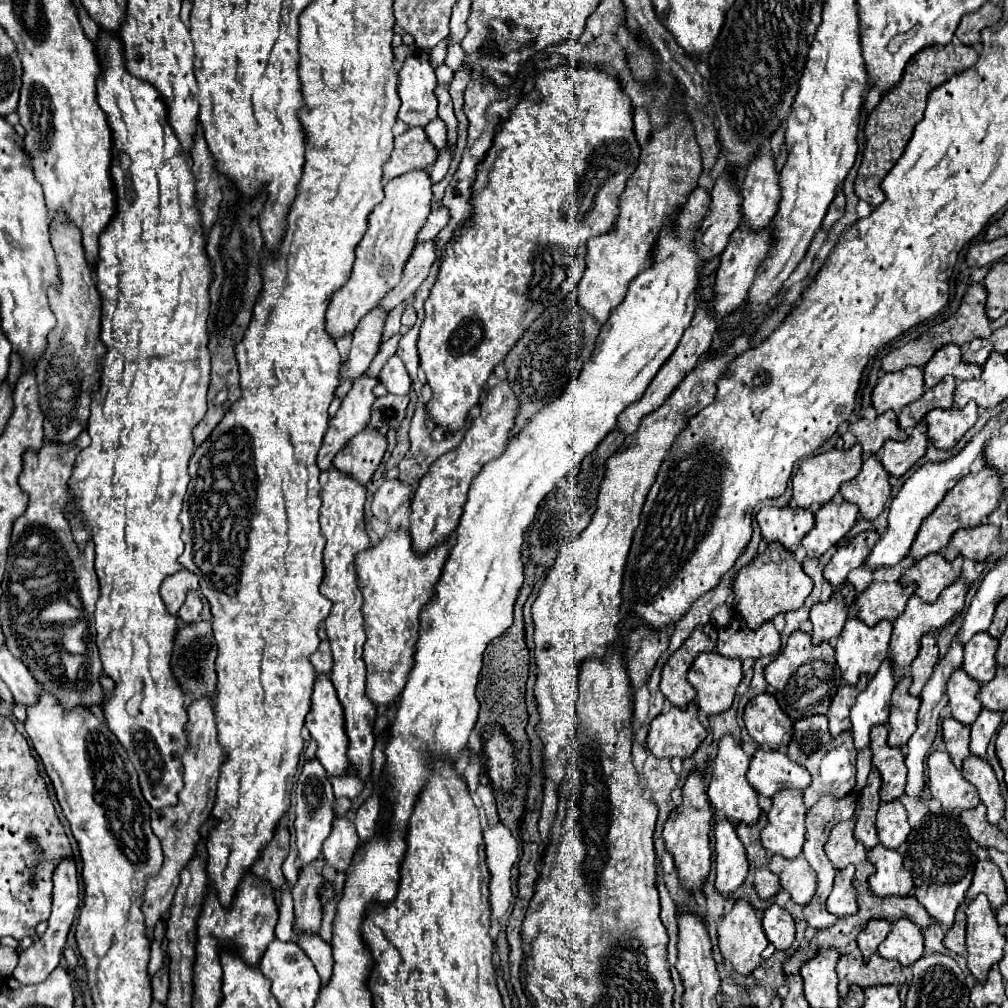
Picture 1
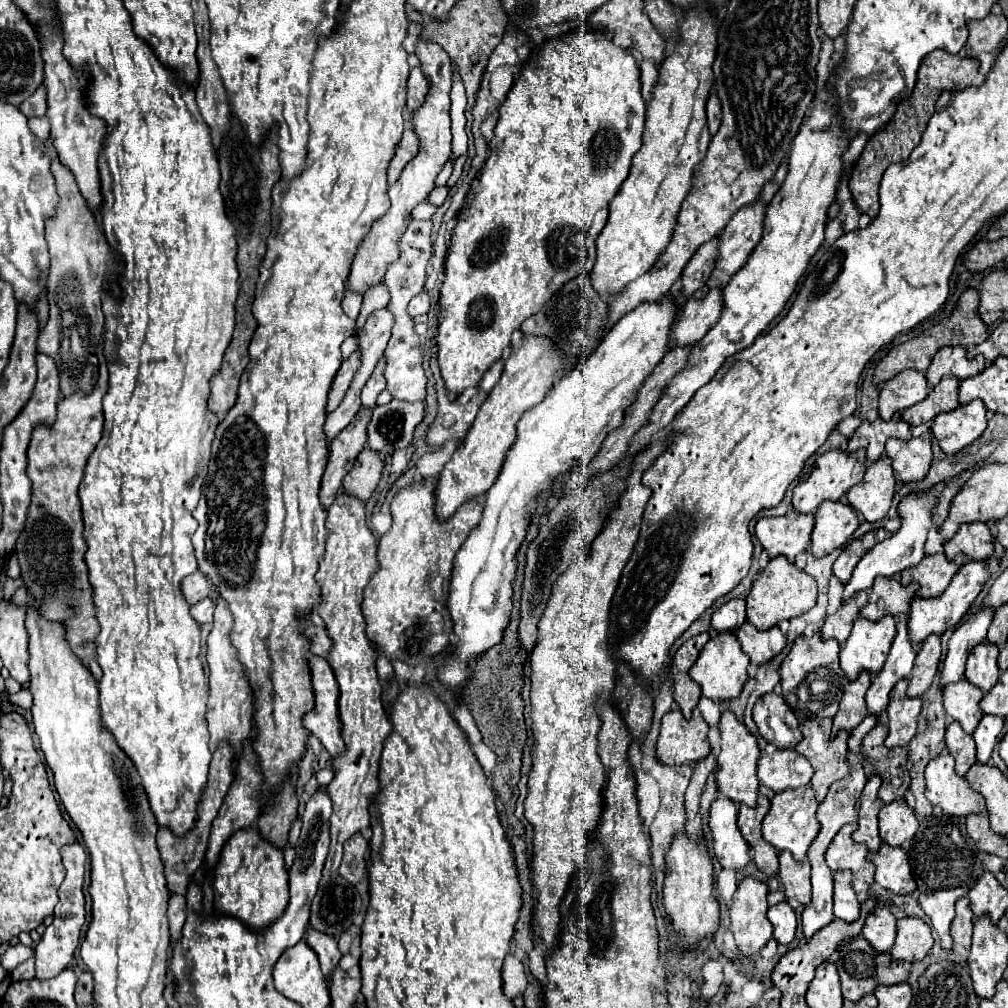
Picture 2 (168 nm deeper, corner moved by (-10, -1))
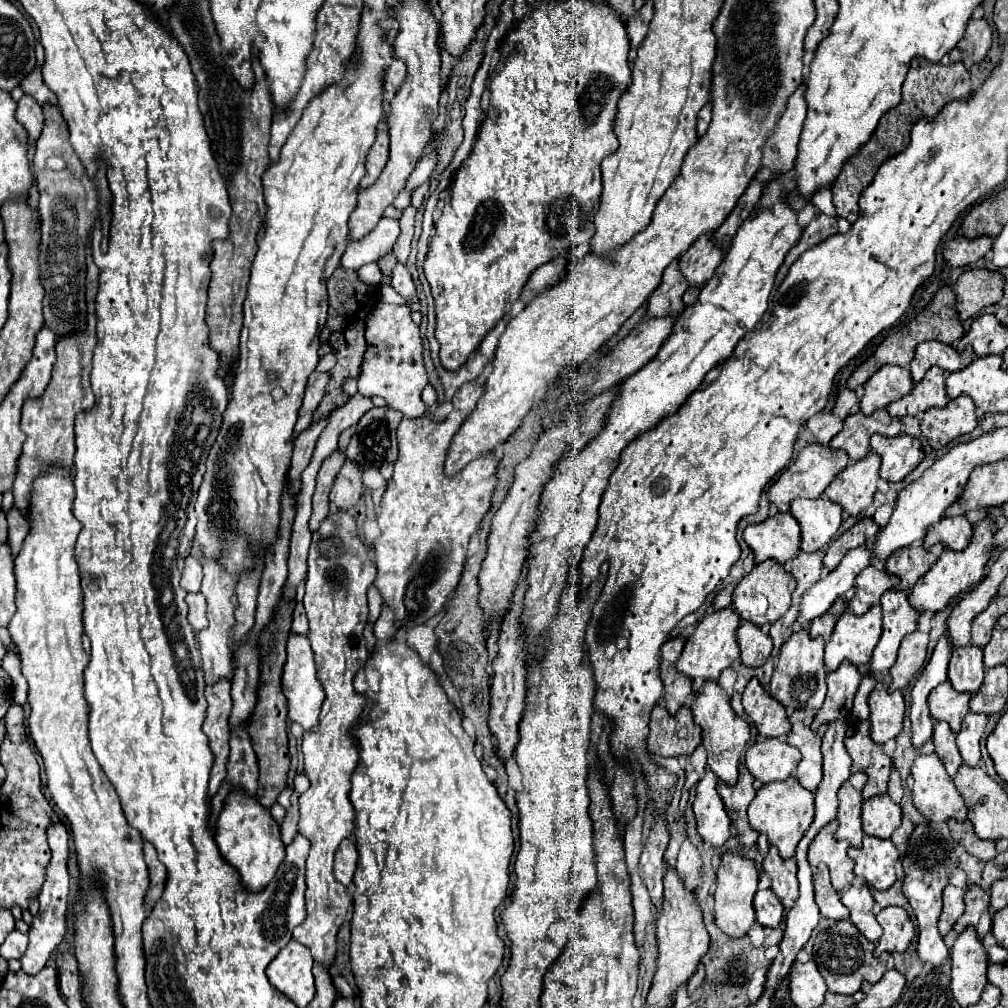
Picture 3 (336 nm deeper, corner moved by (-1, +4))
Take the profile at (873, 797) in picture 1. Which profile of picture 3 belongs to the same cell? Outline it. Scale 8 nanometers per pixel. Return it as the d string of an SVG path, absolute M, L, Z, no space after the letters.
M853 773L837 791L839 811L837 821L839 829L835 833L837 839L849 841L853 847L861 847L863 829L861 829L861 791L865 785L865 773Z

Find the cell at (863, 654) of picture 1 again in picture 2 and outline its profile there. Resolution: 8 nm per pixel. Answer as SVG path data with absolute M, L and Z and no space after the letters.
M884 616L878 622L858 618L840 650L840 668L848 680L856 680L862 670L878 674L884 668L894 636L896 622L892 616Z

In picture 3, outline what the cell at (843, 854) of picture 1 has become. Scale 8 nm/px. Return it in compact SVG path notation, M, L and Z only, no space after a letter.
M837 821L825 825L811 841L807 859L811 867L825 863L831 873L831 885L835 887L835 891L843 891L851 885L855 875L853 875L853 861L847 857L849 843L837 841L835 831L837 831Z

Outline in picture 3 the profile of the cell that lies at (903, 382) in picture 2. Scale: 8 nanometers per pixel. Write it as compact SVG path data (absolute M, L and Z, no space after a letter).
M885 365L863 385L863 389L865 393L861 397L861 411L865 415L873 415L873 411L885 409L889 403L907 395L913 389L913 379L909 369Z

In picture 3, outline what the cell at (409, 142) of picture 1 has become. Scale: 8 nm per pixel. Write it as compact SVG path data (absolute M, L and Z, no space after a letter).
M381 123L377 127L377 139L373 143L373 147L369 149L369 155L365 159L365 177L361 179L361 185L359 185L359 191L361 189L367 189L371 183L377 181L377 175L383 171L385 163L387 163L387 157L389 157L389 135L387 135L387 127Z

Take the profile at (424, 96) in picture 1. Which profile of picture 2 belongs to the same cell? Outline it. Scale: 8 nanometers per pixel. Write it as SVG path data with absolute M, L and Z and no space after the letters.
M412 68L408 78L408 104L406 104L410 112L416 112L426 102L428 90L430 90L428 78L422 74L420 68Z

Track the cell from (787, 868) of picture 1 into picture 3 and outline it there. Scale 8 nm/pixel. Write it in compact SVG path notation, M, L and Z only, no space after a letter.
M769 847L769 853L763 859L763 871L771 879L771 889L779 899L797 899L799 883L797 883L797 863L795 859L781 859L777 847Z

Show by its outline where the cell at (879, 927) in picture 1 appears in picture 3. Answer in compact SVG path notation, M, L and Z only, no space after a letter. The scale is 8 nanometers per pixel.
M853 885L841 895L841 903L851 911L851 923L869 939L877 941L881 937L881 925L875 919L873 895L867 885Z

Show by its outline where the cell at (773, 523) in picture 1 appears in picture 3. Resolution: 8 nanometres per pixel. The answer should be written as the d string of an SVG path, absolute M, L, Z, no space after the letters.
M777 513L763 523L749 525L743 531L743 539L751 547L755 563L773 559L783 565L787 559L793 559L799 553L801 529L791 515Z

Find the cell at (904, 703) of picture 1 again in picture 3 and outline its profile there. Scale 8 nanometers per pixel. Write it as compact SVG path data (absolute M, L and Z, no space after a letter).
M887 671L877 675L877 685L869 695L869 723L871 723L871 739L875 743L885 743L895 739L903 729L905 701L899 691L889 693L891 675Z

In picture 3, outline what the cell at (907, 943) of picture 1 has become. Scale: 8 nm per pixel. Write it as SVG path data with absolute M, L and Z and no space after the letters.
M885 907L877 913L877 921L883 927L883 935L877 943L875 955L885 951L905 951L915 939L915 925L909 919L907 911L901 907Z

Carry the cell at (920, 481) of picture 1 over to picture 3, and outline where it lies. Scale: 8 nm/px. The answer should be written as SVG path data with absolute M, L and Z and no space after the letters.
M861 545L857 549L851 549L843 561L833 569L825 579L819 579L813 587L809 587L801 595L801 607L797 623L809 623L815 617L823 615L831 603L841 597L847 589L853 587L853 581L861 569L865 569L871 563L871 551L869 545Z

